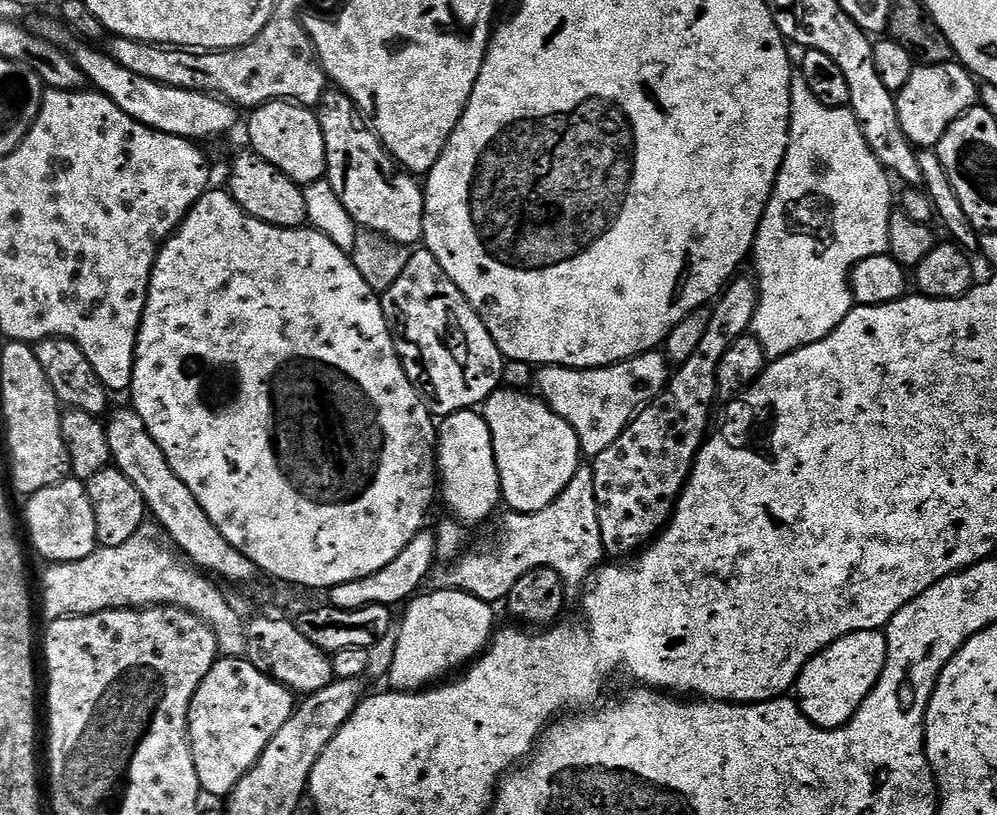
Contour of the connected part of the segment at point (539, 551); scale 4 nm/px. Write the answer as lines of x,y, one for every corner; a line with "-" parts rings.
581,463
577,472
571,478
565,489
545,509
536,513
520,513
509,511
508,517
501,526
501,536
496,544
489,548
476,548
465,550
455,560
445,563
444,568
435,573
436,588
449,588
466,594
474,594
474,598
492,602
496,596
496,579
499,576
515,578
526,574
538,567
549,567
557,571
569,589
576,588
579,584
587,585
591,581
597,568
605,563
606,553
602,542
602,530
598,522
598,502
594,498
594,474
591,463

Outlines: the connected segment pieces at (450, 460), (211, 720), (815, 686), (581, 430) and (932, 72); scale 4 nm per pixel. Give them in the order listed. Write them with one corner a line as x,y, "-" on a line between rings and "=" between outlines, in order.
455,412
438,424
436,446
438,492
451,515
465,525
480,524
496,507
501,507
499,470
495,462
490,426
480,414
=
220,658
215,666
202,678
194,698
190,702
188,715
188,741
192,744
194,770
198,770
201,793
226,798
242,782
249,770
258,762
262,750
270,746
270,738
286,726
294,711
294,694
286,686
272,680
258,670
247,658
=
883,631
855,632
836,640
830,647
823,648
813,660
806,662
806,666
800,672
800,677
796,679
794,692
808,721
817,728
840,728
848,723
848,719
856,713
858,706
862,706
862,702
868,697
870,690
874,690
874,686
882,674
882,666
886,666
887,649
888,638
=
657,350
605,368
544,366
535,373
534,384
537,389
540,387
539,395
554,414
574,428
581,453
594,458
620,437
641,408
659,396
669,379
670,365
663,351
=
959,62
916,67
910,82
895,93
898,120
909,143
920,150
935,149
950,125
977,103
975,83
972,73

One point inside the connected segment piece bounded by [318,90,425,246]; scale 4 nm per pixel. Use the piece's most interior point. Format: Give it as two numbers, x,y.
382,198

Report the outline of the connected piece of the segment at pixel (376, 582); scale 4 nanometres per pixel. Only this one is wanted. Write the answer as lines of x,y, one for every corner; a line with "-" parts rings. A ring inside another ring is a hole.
422,530
382,570
370,574
366,578
358,578
354,582
342,582
338,586
327,589
326,596
329,596
331,607
342,610
358,610
362,606
374,606
375,604
387,604
389,606
400,606
412,599
425,587
424,579
431,577
434,572
432,564
436,559
436,533
432,530

